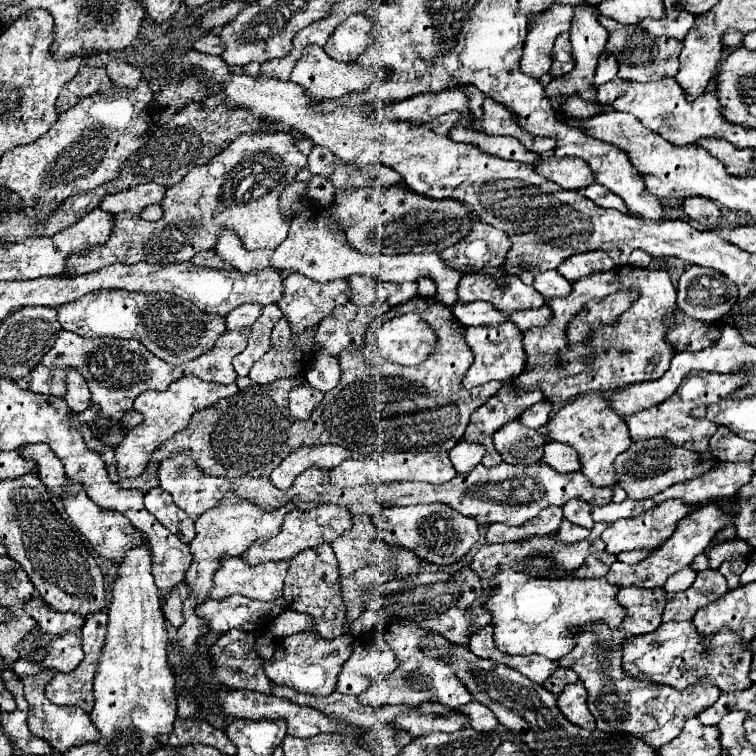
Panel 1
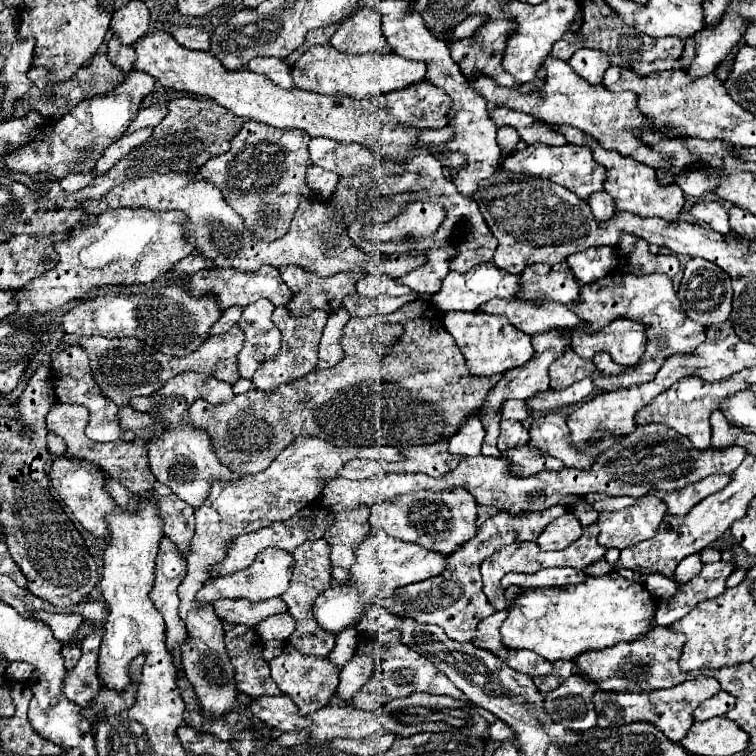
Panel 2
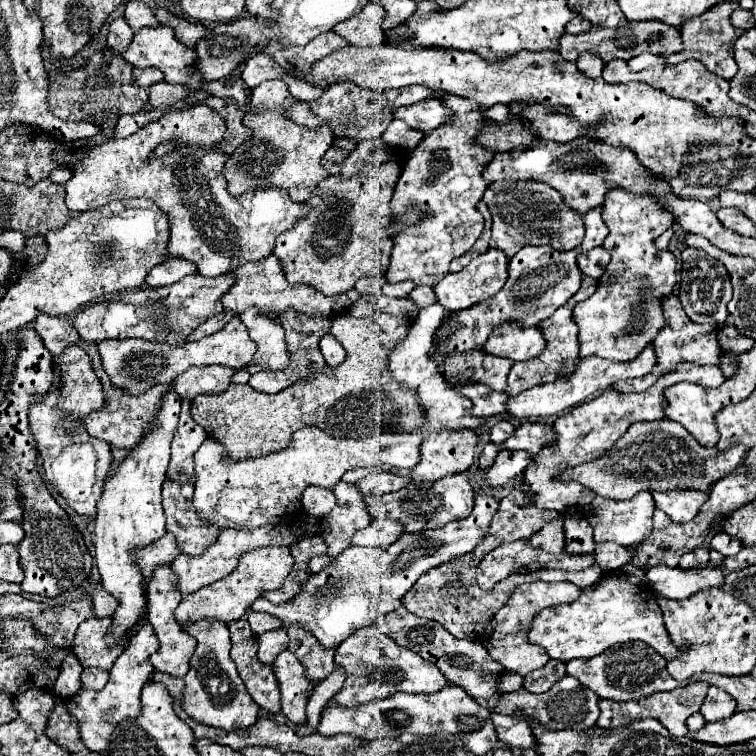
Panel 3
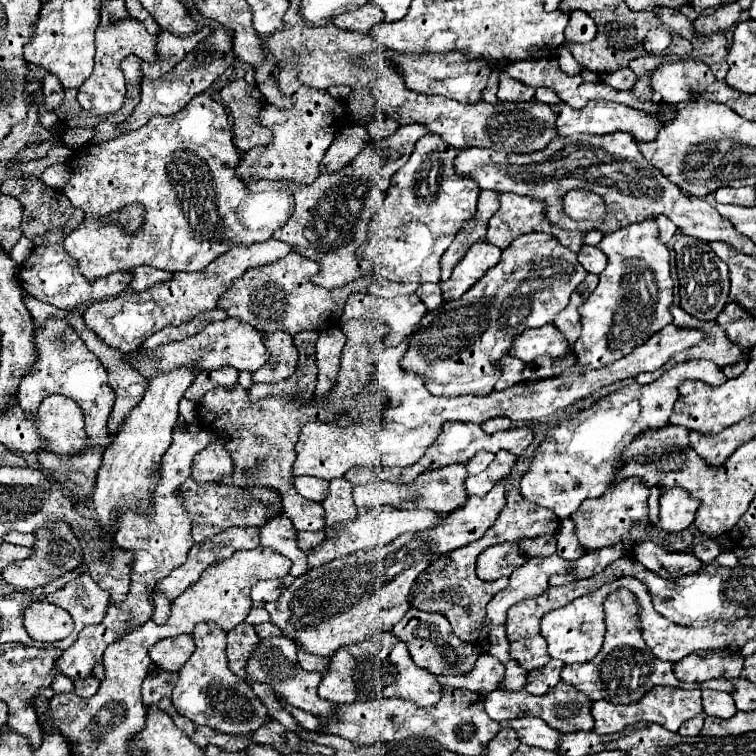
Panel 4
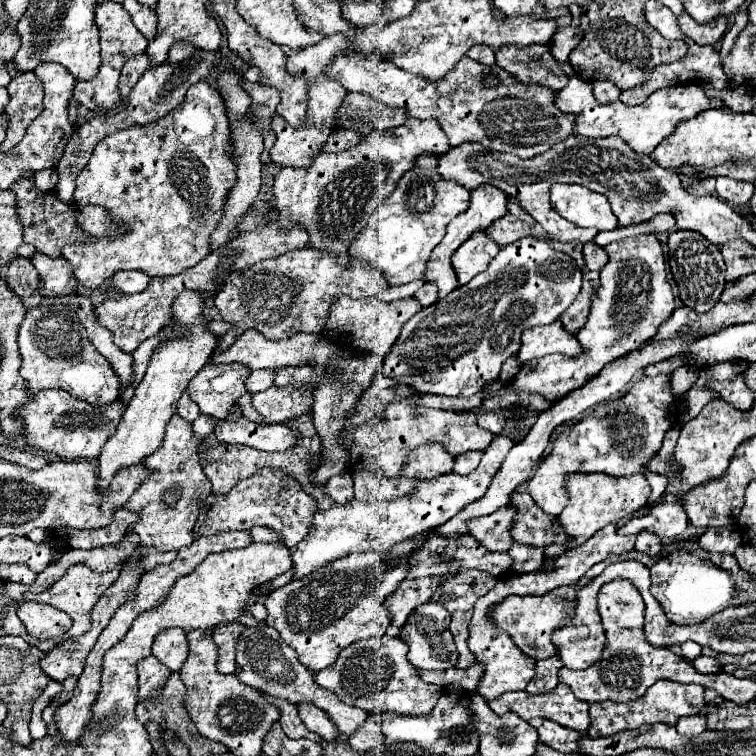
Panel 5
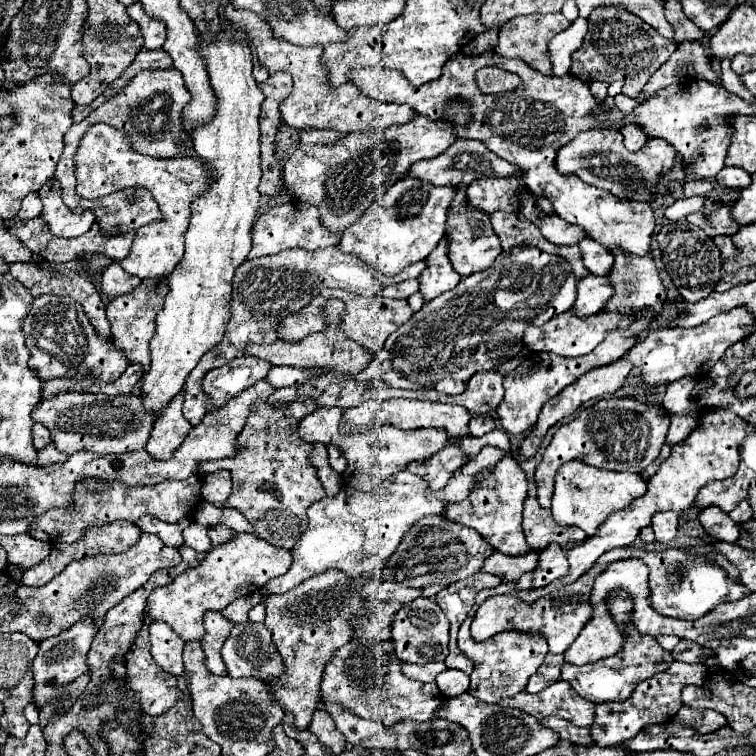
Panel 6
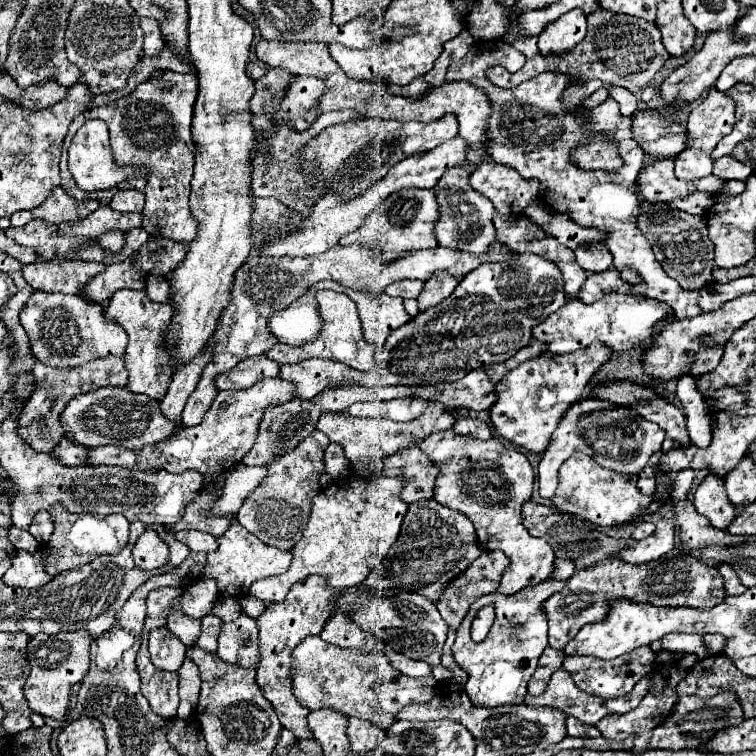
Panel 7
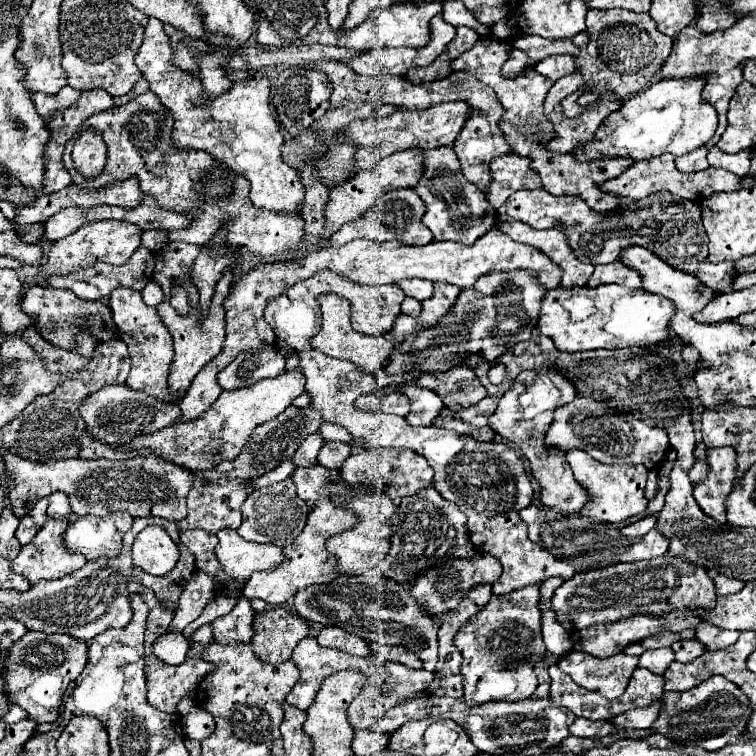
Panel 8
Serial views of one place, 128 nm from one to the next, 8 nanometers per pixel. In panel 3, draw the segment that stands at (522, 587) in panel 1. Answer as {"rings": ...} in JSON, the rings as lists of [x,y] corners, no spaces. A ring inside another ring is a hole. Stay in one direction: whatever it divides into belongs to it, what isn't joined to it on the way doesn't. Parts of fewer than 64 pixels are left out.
{"rings":[[[604,576],[596,584],[582,588],[580,598],[570,604],[548,606],[540,610],[528,632],[528,642],[542,646],[550,658],[568,662],[574,658],[592,658],[602,654],[614,644],[628,640],[642,640],[660,652],[666,660],[680,656],[680,650],[670,642],[664,628],[662,610],[648,588],[620,580],[618,576]]]}

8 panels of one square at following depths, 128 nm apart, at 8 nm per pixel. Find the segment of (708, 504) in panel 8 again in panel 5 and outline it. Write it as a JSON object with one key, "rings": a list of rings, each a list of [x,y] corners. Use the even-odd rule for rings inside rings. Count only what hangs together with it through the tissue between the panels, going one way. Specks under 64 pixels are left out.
{"rings":[[[692,366],[678,368],[678,372],[672,374],[674,396],[682,396],[684,392],[688,392],[696,380],[698,380],[698,368],[692,368]],[[708,528],[700,538],[698,544],[706,552],[722,552],[722,554],[734,554],[734,550],[740,546],[742,534],[734,528]]]}

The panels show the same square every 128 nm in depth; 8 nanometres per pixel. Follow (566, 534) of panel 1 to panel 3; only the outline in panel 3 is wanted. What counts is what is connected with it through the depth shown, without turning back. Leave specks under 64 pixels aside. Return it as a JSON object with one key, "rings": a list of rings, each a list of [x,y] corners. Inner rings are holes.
{"rings":[[[556,516],[552,522],[548,522],[528,542],[534,548],[540,548],[544,552],[562,552],[564,546],[566,546],[566,538],[564,538],[564,518],[562,516]]]}

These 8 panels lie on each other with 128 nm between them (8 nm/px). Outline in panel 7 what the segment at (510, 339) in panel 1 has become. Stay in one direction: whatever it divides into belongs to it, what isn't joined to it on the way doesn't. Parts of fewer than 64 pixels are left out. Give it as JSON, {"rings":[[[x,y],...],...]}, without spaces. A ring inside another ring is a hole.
{"rings":[[[612,294],[604,296],[604,300],[598,300],[596,304],[584,304],[580,300],[570,300],[564,308],[548,316],[548,320],[540,322],[536,328],[532,328],[532,338],[548,344],[548,350],[554,354],[566,354],[580,348],[586,348],[594,340],[602,340],[612,350],[628,350],[632,346],[638,346],[646,338],[650,338],[652,330],[666,320],[670,314],[668,304],[662,304],[652,298],[632,296],[632,294]]]}

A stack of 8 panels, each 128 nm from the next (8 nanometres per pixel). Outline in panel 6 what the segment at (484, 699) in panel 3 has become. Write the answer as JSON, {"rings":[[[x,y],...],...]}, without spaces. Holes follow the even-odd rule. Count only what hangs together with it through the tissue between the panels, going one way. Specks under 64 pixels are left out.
{"rings":[[[428,598],[414,600],[406,604],[394,620],[392,626],[392,642],[396,646],[396,654],[402,662],[412,664],[426,664],[426,662],[444,662],[448,656],[448,628],[450,622],[442,608]]]}

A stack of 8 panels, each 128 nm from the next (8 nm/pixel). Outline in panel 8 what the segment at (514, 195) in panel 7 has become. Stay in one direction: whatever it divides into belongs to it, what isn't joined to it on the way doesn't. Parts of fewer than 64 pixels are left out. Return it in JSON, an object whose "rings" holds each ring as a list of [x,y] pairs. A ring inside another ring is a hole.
{"rings":[[[498,156],[490,162],[492,180],[486,188],[486,198],[494,208],[506,204],[506,200],[518,190],[534,190],[542,188],[540,176],[528,168],[528,160],[520,156]]]}

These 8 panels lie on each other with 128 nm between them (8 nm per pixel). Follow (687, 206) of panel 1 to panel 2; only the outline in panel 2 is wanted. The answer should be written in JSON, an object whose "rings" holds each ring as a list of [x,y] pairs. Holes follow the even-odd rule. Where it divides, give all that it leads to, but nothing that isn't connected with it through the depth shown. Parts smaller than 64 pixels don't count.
{"rings":[[[696,202],[690,208],[690,214],[696,222],[704,222],[720,234],[728,232],[728,214],[720,202]]]}

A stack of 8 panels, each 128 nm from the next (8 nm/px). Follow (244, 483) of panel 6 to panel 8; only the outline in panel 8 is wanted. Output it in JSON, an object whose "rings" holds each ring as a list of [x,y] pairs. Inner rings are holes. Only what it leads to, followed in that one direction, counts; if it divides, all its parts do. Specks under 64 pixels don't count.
{"rings":[[[316,432],[316,434],[310,434],[300,446],[298,450],[294,452],[292,460],[294,460],[294,466],[314,466],[316,464],[316,456],[318,456],[318,450],[322,448],[324,444],[324,438]],[[286,478],[280,484],[272,484],[272,486],[266,486],[248,494],[248,498],[242,504],[244,520],[242,520],[242,526],[238,528],[238,534],[252,542],[264,542],[264,544],[274,544],[274,546],[284,548],[292,544],[296,536],[302,532],[308,520],[308,514],[310,514],[310,506],[298,500],[292,478]]]}

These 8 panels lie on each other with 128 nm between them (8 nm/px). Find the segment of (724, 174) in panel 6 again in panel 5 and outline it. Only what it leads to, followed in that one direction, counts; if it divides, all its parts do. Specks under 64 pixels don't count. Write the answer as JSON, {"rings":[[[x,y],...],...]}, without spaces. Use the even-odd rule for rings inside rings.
{"rings":[[[716,178],[716,192],[718,198],[730,204],[748,204],[754,194],[754,184],[750,182],[736,182],[728,178]]]}

